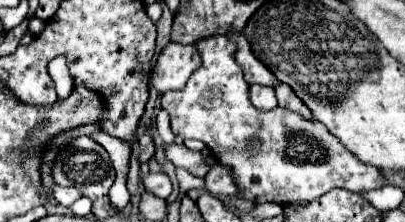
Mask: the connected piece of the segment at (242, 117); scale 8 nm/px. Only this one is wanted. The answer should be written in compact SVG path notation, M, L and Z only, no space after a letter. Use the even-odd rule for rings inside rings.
M227 36L201 38L195 42L195 48L199 50L203 64L191 74L183 90L161 94L161 106L171 116L171 130L175 136L205 142L219 164L231 170L243 200L249 200L255 206L267 202L287 206L319 198L331 188L371 192L387 184L381 170L363 164L339 138L325 130L321 122L305 120L301 114L285 108L267 112L257 110L249 100L249 84L243 78L243 70L233 58L237 46L233 46ZM251 136L263 140L263 150L257 156L245 152L245 142Z

